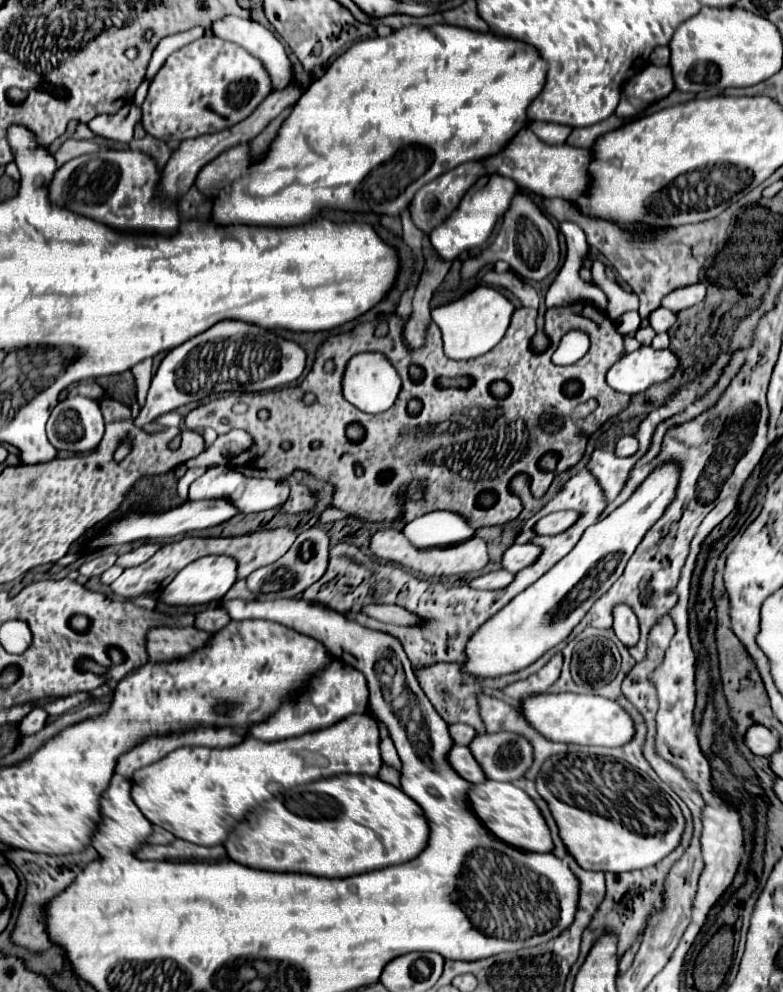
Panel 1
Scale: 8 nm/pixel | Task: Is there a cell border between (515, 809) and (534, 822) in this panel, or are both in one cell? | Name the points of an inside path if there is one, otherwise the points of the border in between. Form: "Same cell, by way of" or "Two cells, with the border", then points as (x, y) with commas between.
Same cell, by way of (529, 828), (534, 824)

